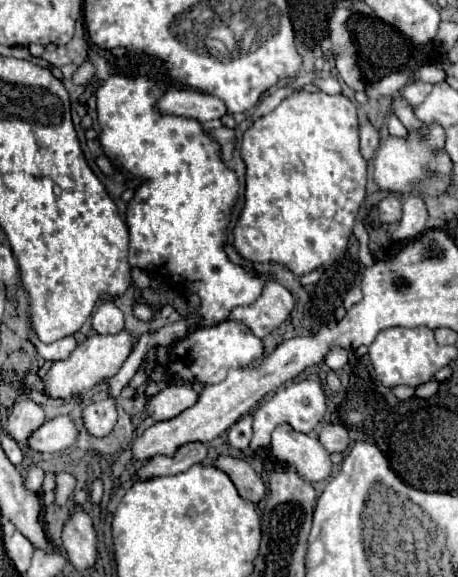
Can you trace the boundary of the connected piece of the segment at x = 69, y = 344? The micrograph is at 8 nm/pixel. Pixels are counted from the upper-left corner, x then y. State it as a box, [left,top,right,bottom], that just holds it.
[29,328,77,362]

